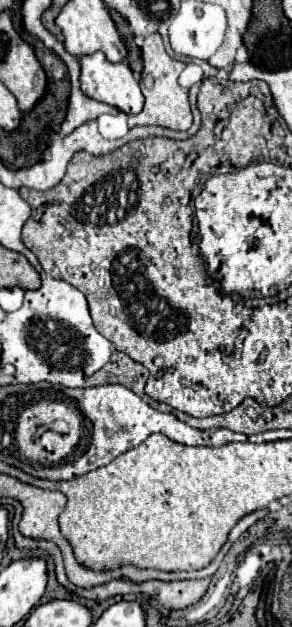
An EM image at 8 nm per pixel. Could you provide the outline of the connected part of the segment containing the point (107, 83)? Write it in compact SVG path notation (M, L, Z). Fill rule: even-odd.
M101 51L93 53L93 55L83 55L79 59L81 63L81 91L95 99L95 101L101 101L101 103L107 103L107 105L113 105L121 111L125 111L127 115L131 113L139 113L143 109L143 95L141 95L141 89L139 89L139 83L137 79L133 77L133 71L129 69L129 65L125 61L119 61L119 63L109 63L105 59L105 55L101 55Z

